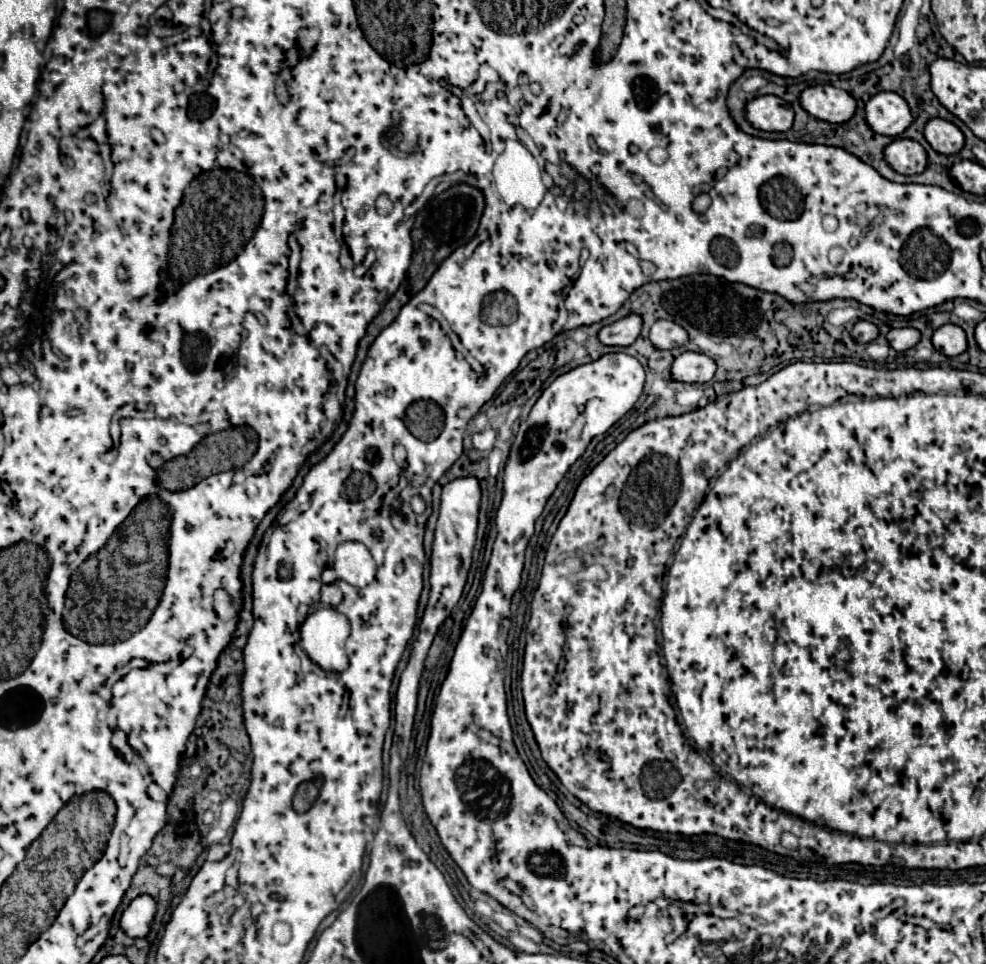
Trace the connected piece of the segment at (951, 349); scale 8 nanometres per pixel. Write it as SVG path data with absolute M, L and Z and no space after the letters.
M944 324L940 326L934 336L932 336L932 342L934 346L946 354L946 356L958 356L966 350L968 346L968 340L966 340L966 332L956 326L956 324Z

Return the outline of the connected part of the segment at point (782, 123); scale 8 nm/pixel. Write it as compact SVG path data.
M756 96L746 104L746 118L754 128L768 132L786 132L792 128L794 110L778 96Z

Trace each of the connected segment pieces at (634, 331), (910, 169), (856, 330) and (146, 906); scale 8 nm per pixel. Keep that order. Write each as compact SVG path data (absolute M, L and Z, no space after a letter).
M628 314L626 318L608 324L600 330L598 338L606 346L630 346L642 330L642 318L638 314Z
M898 138L884 150L886 162L900 174L912 176L926 170L928 154L920 142L910 138Z
M858 320L858 322L854 324L854 328L852 328L852 338L854 338L856 342L872 342L872 340L876 340L878 332L880 332L880 330L878 330L876 324L866 322L866 320Z
M142 894L138 898L134 898L126 910L122 912L122 918L120 918L120 928L124 932L130 932L130 934L136 934L138 938L144 938L148 932L150 932L150 924L156 916L156 900L148 894Z

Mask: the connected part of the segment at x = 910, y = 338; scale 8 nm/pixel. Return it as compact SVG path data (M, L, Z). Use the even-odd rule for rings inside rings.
M906 326L906 328L894 328L888 332L888 342L894 350L908 350L912 346L916 346L920 340L920 332L912 326Z

